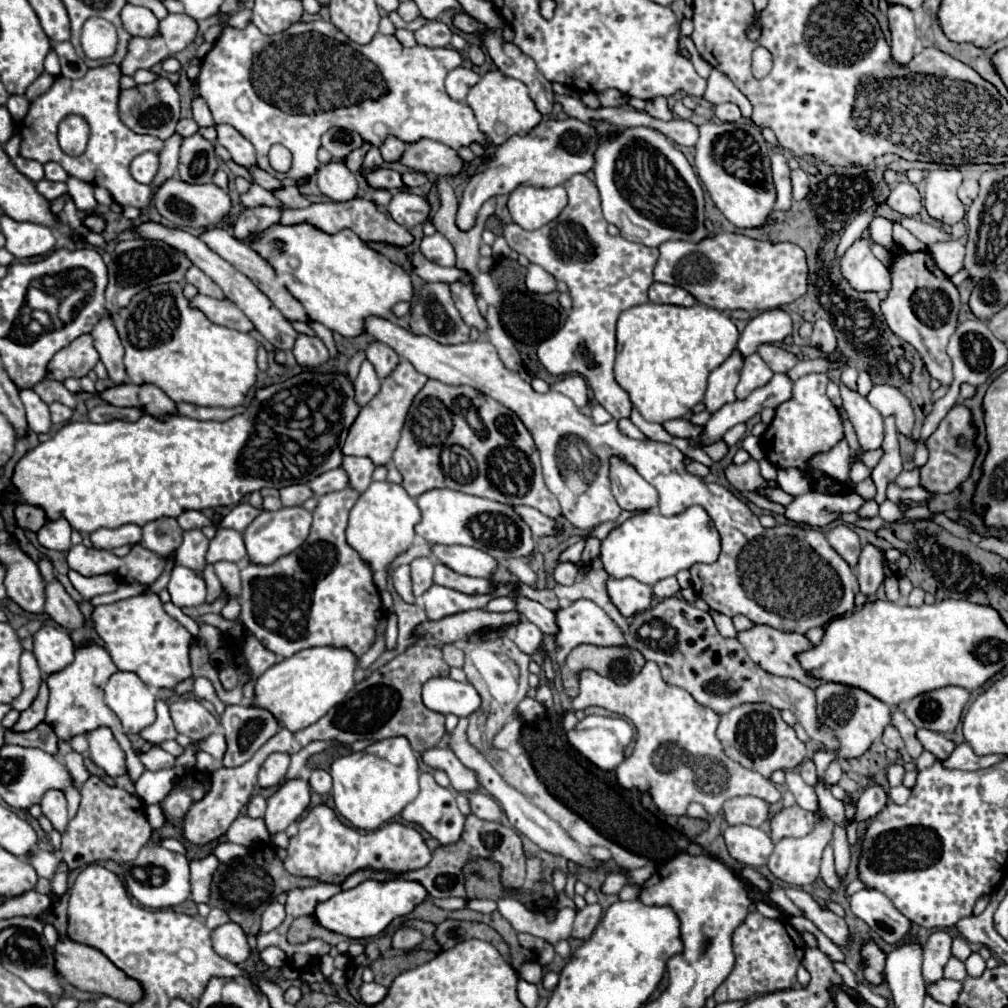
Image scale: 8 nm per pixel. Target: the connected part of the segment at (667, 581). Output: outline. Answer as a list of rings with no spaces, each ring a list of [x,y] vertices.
[[[674,576],[664,578],[664,580],[660,580],[660,582],[656,582],[656,584],[652,586],[652,594],[654,594],[654,596],[658,596],[658,598],[676,596],[678,592],[680,592],[680,584],[678,584],[678,580],[676,580]]]

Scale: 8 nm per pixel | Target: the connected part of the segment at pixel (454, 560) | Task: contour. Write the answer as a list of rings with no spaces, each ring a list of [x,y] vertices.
[[[432,546],[432,554],[438,562],[452,568],[458,574],[490,578],[498,562],[482,550],[470,546]]]

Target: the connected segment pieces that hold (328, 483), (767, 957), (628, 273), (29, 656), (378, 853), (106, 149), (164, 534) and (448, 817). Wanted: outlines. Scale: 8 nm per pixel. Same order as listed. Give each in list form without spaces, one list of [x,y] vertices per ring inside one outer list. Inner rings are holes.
[[[344,468],[324,472],[310,482],[310,488],[316,496],[324,496],[334,490],[344,490],[344,488],[348,488],[348,474],[344,474]]]
[[[752,910],[746,920],[736,928],[732,936],[732,946],[736,954],[736,966],[714,992],[716,1002],[750,1000],[760,994],[788,990],[796,984],[796,970],[802,962],[806,946],[801,934],[788,922],[770,920],[760,912]]]
[[[586,174],[572,176],[570,180],[566,180],[564,188],[568,192],[568,206],[550,224],[546,224],[534,232],[524,230],[514,222],[504,224],[504,238],[506,238],[508,246],[512,250],[516,250],[518,254],[524,254],[530,262],[542,266],[556,280],[566,282],[568,294],[572,298],[572,312],[570,312],[566,324],[552,338],[548,338],[540,344],[538,360],[554,376],[574,374],[574,372],[580,376],[586,376],[588,386],[592,388],[596,402],[602,404],[612,414],[614,420],[630,418],[632,402],[628,398],[628,392],[622,390],[618,386],[618,382],[614,380],[614,370],[612,370],[614,368],[614,354],[616,354],[616,320],[624,310],[648,302],[648,288],[654,282],[652,270],[654,270],[654,264],[658,260],[658,248],[648,248],[644,244],[630,242],[622,236],[610,236],[606,232],[608,222],[602,216],[598,188],[594,186],[594,182]]]
[[[24,652],[22,658],[20,658],[20,678],[22,678],[24,690],[10,706],[22,712],[34,702],[38,688],[40,688],[40,682],[42,682],[42,670],[40,670],[32,652]]]
[[[324,804],[312,808],[298,824],[298,836],[290,838],[288,856],[284,868],[292,876],[314,878],[328,884],[342,884],[350,874],[358,870],[384,870],[392,874],[404,874],[424,868],[432,860],[432,852],[426,846],[422,834],[408,824],[388,822],[374,832],[356,830],[338,820],[336,812]]]
[[[106,64],[100,68],[90,68],[84,78],[70,80],[64,76],[58,76],[48,92],[38,96],[34,102],[30,102],[30,110],[24,116],[20,124],[20,156],[28,160],[36,160],[40,164],[46,162],[58,162],[70,176],[80,178],[88,184],[106,188],[112,198],[120,206],[134,206],[134,208],[148,208],[152,190],[150,186],[138,184],[130,176],[130,162],[134,156],[142,152],[160,153],[164,148],[164,142],[156,136],[138,136],[132,130],[128,130],[120,118],[118,118],[118,92],[120,92],[120,68],[116,64]],[[76,114],[82,116],[90,126],[90,140],[86,146],[86,152],[80,156],[68,156],[60,150],[56,130],[58,124],[68,116]]]
[[[158,518],[142,528],[140,546],[158,556],[170,556],[182,542],[182,528],[176,518]]]
[[[428,772],[420,774],[420,794],[404,808],[402,816],[406,822],[420,824],[444,846],[460,840],[466,822],[456,806],[454,792],[438,786]]]

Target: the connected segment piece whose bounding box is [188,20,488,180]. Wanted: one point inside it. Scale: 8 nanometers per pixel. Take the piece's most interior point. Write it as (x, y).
(248, 79)

